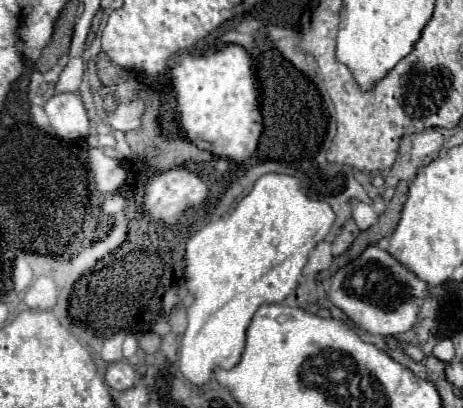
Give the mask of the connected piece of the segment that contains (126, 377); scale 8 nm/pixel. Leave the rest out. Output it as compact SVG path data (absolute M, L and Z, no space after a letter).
M112 362L106 368L106 384L114 390L128 390L134 386L136 370L128 362Z

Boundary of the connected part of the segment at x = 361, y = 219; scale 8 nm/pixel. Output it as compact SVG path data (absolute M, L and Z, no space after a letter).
M358 204L352 210L352 218L354 218L354 222L356 222L356 226L360 230L366 230L366 228L370 228L378 220L378 214L372 210L370 204Z

